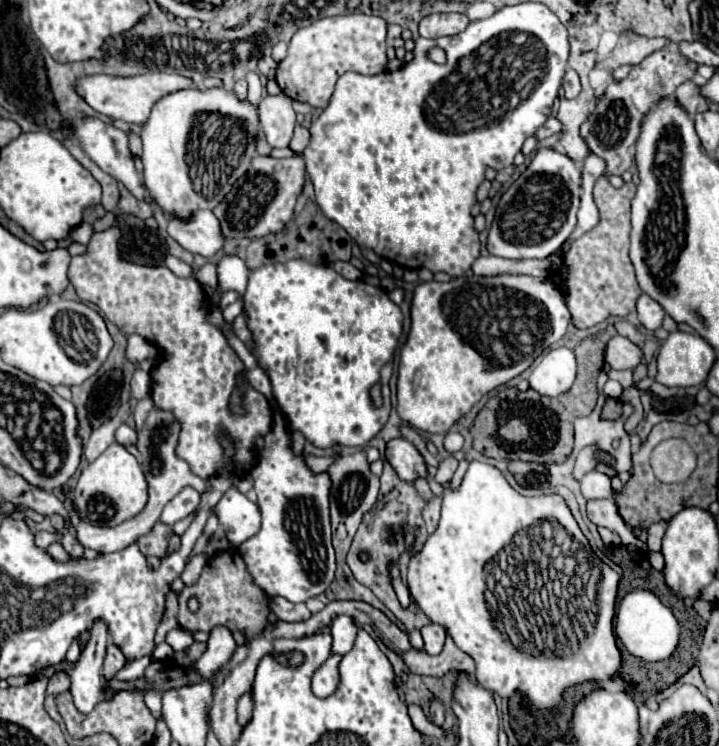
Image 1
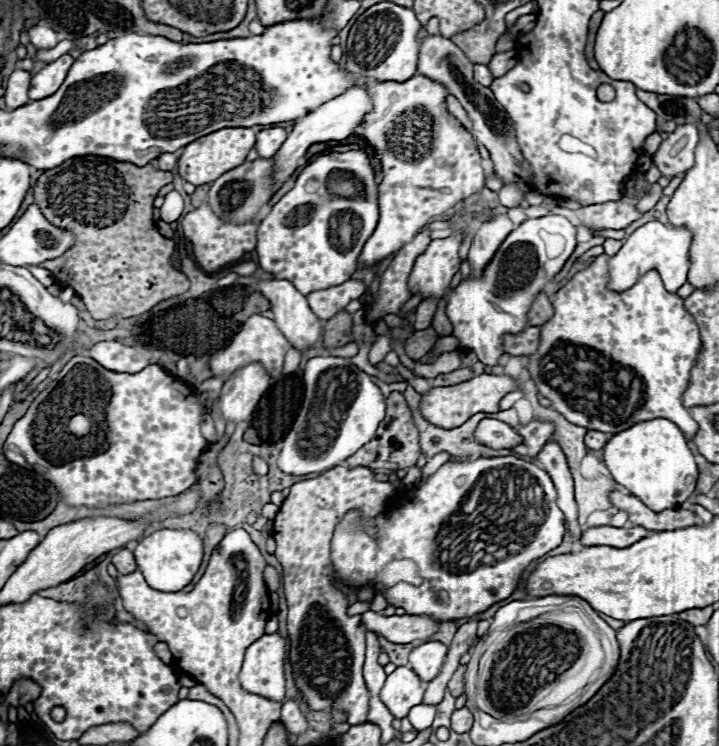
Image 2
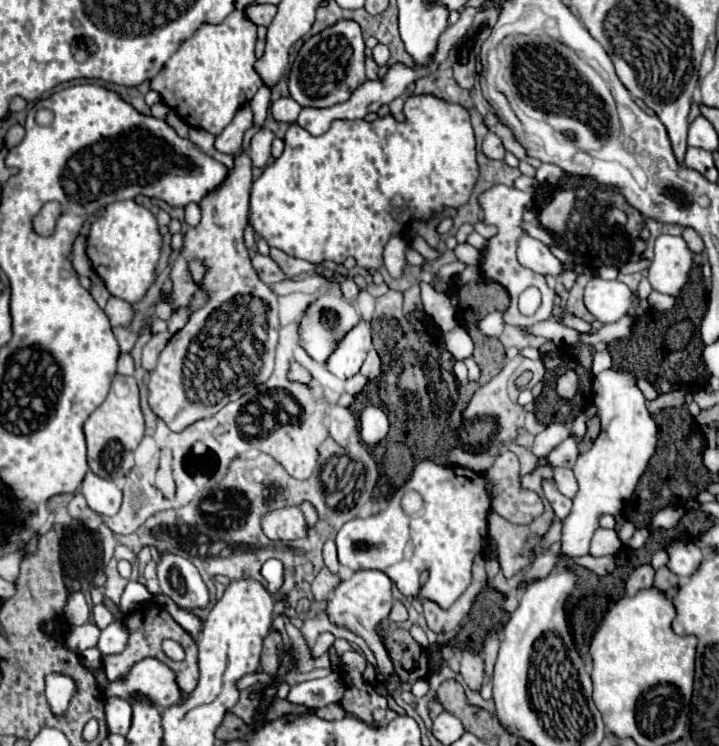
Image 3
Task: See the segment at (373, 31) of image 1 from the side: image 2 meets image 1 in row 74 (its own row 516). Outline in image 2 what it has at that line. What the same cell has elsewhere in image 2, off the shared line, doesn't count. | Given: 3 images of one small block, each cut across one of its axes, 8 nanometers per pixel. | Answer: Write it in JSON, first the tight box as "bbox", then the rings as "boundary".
{"bbox":[274,466,394,724],"boundary":[[[336,466],[314,478],[296,482],[290,488],[288,498],[282,502],[274,518],[276,558],[284,568],[284,594],[288,600],[288,636],[290,636],[290,664],[298,692],[310,710],[340,710],[348,716],[348,724],[362,724],[370,710],[370,690],[366,688],[362,666],[366,652],[366,630],[360,616],[348,616],[346,594],[338,588],[340,580],[330,562],[330,542],[340,518],[354,508],[360,508],[364,516],[372,518],[382,512],[388,498],[394,494],[394,484],[378,482],[370,468],[346,468]]]}

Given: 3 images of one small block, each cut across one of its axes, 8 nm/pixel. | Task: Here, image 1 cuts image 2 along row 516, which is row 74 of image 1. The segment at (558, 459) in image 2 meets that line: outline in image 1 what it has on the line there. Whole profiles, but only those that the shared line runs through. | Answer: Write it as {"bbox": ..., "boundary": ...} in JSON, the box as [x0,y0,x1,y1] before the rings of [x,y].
{"bbox":[562,68,582,98],"boundary":[[[572,68],[566,70],[562,88],[564,88],[564,96],[566,96],[566,98],[576,98],[576,96],[580,94],[580,90],[582,90],[582,88],[580,88],[580,78],[578,78],[578,74],[576,74]]]}

